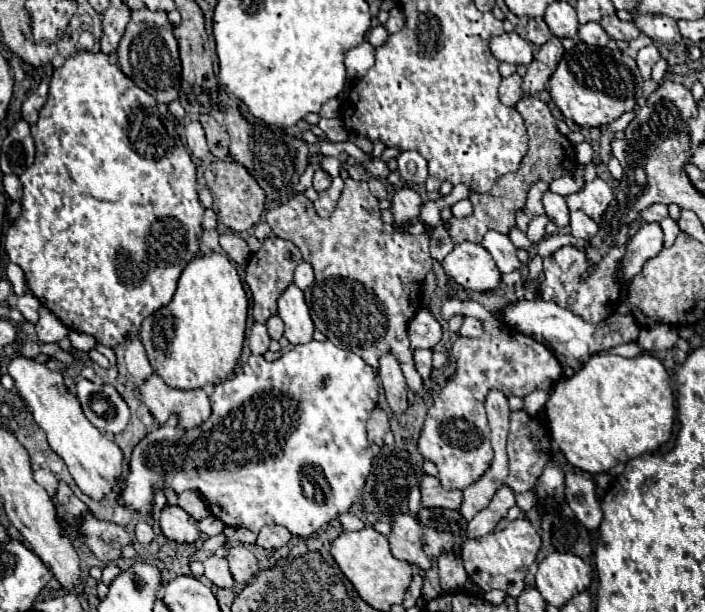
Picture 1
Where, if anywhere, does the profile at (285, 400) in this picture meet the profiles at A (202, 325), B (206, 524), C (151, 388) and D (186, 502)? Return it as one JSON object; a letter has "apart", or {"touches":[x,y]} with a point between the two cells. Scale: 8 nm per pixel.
{"A":{"touches":[227,377]},"B":{"touches":[218,519]},"C":{"touches":[191,427]},"D":{"touches":[200,495]}}

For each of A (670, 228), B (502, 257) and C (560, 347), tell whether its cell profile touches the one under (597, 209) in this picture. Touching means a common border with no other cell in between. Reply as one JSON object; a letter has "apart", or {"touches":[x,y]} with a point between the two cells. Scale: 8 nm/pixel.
{"A":"apart","B":"apart","C":"apart"}

